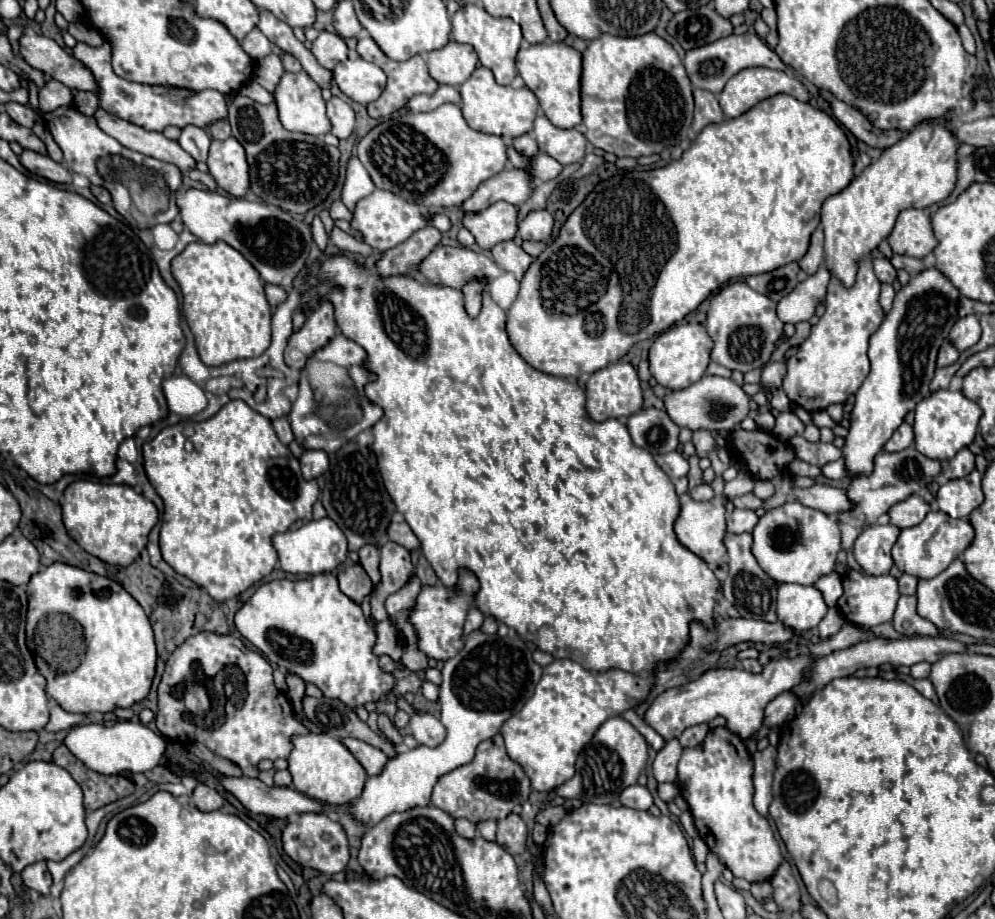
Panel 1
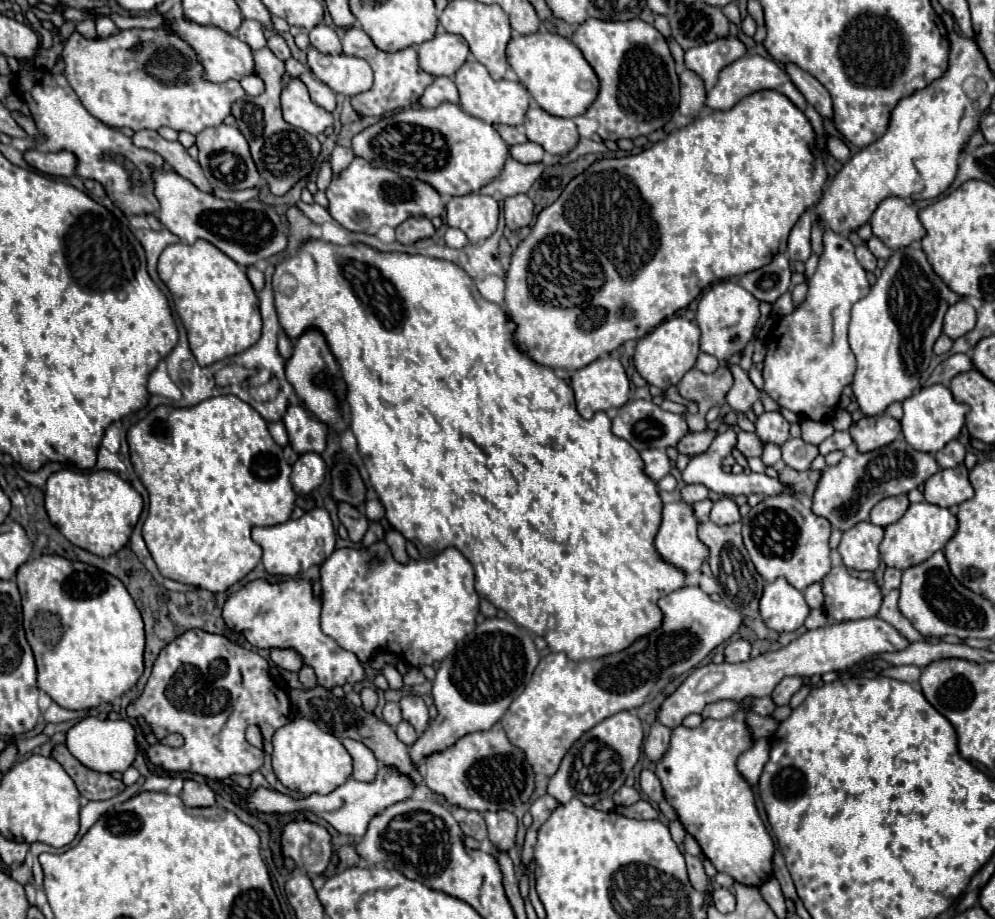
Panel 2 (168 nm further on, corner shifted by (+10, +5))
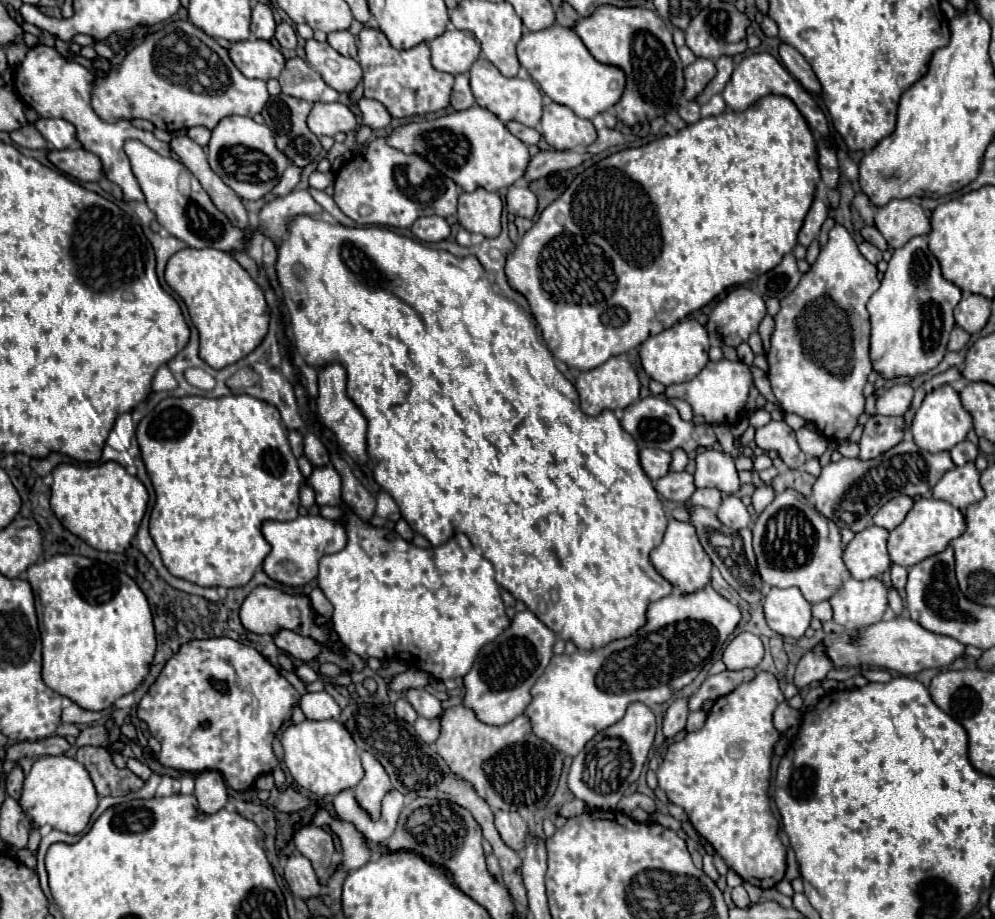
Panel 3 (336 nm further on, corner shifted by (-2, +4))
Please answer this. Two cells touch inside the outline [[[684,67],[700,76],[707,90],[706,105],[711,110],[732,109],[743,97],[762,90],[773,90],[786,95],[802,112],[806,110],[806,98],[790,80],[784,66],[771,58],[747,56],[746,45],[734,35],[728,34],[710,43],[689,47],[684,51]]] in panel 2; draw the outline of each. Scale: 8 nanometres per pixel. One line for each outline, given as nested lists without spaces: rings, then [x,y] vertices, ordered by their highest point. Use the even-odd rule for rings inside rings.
[[[728,34],[704,45],[689,47],[684,51],[684,67],[700,76],[704,88],[711,91],[720,71],[745,56],[747,56],[746,45],[738,36]]]
[[[759,54],[740,57],[737,61],[724,67],[718,74],[717,82],[712,87],[712,90],[707,91],[706,105],[711,110],[726,111],[727,109],[732,109],[743,97],[762,90],[778,91],[782,95],[786,95],[802,112],[806,110],[806,98],[792,83],[784,66],[771,58],[764,58]]]

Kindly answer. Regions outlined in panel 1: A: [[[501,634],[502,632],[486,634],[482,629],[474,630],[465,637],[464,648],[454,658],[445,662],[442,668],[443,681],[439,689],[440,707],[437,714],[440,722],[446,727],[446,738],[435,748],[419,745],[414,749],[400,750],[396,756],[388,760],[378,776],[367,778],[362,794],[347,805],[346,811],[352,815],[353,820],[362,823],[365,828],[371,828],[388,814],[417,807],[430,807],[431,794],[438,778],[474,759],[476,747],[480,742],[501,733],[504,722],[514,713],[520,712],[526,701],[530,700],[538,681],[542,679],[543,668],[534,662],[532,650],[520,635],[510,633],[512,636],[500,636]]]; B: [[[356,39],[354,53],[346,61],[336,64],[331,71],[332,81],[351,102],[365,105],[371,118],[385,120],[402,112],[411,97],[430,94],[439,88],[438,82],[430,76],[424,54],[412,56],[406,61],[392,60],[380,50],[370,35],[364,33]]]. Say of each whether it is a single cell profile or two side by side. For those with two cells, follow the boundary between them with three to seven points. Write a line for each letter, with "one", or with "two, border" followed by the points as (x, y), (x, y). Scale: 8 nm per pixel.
A: one
B: two, border (353, 53), (375, 63), (386, 77), (381, 94), (365, 105)

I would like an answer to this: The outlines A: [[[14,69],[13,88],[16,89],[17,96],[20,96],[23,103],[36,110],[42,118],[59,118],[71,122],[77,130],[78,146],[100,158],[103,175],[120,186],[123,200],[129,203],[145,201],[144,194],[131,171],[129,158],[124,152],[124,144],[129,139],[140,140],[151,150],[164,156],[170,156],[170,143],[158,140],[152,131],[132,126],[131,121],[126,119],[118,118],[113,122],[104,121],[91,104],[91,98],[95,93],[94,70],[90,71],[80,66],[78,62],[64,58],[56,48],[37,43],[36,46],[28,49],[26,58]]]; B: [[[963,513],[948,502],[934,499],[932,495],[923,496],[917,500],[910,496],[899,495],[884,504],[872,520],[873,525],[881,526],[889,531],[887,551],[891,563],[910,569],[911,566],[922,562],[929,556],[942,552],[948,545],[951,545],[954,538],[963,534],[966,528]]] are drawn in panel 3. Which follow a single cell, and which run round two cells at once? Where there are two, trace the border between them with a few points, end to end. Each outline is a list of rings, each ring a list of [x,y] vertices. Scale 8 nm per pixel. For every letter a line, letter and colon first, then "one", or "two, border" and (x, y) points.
A: one
B: two, border (915, 500), (901, 521), (889, 531)

